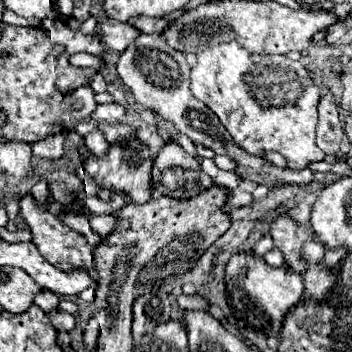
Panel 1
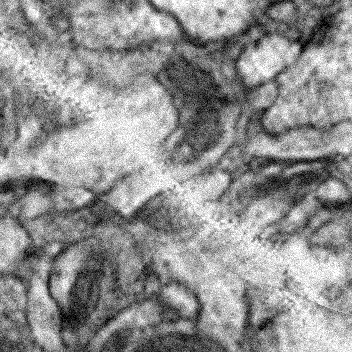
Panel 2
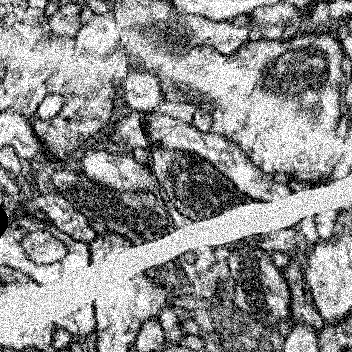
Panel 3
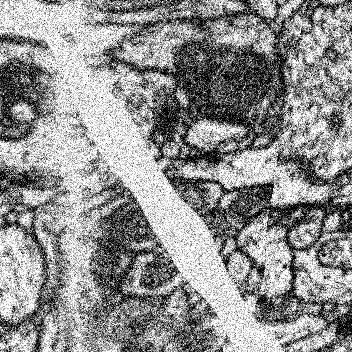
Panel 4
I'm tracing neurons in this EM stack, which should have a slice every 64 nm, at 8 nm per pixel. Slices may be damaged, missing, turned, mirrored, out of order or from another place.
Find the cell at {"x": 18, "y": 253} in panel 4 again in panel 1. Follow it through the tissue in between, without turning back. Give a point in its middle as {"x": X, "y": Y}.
{"x": 351, "y": 209}

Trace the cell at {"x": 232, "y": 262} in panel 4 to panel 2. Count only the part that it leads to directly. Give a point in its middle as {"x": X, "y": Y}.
{"x": 179, "y": 298}

